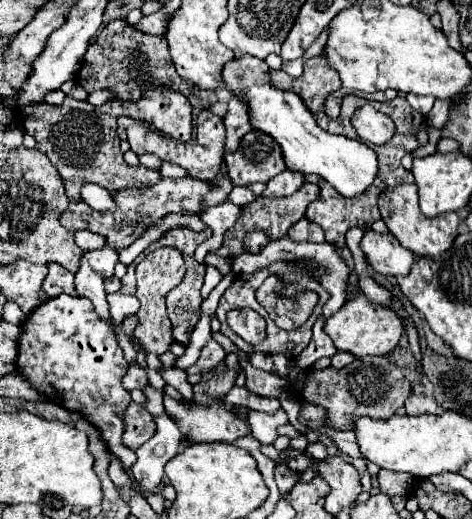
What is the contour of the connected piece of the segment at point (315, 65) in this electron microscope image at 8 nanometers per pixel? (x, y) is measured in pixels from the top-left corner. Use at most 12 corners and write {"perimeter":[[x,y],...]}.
{"perimeter":[[311,57],[301,77],[269,71],[275,87],[297,93],[315,119],[341,87],[325,57]]}

